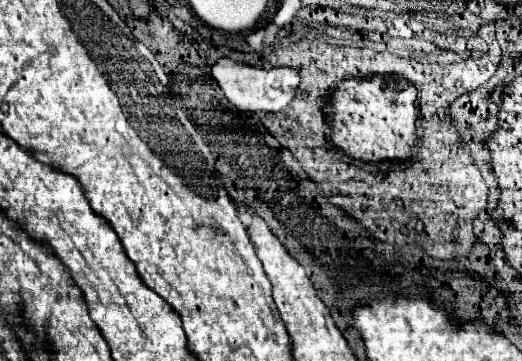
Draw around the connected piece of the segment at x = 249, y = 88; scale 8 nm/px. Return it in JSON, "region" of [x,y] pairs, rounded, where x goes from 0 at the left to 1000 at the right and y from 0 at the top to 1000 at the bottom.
{"region":[[[437,158],[418,163],[406,180],[406,213],[418,224],[421,247],[429,252],[433,274],[464,307],[498,313],[498,307],[540,307],[559,285],[575,235],[575,202],[556,186],[529,186],[529,191],[502,191],[483,186],[471,175],[444,169]]]}

